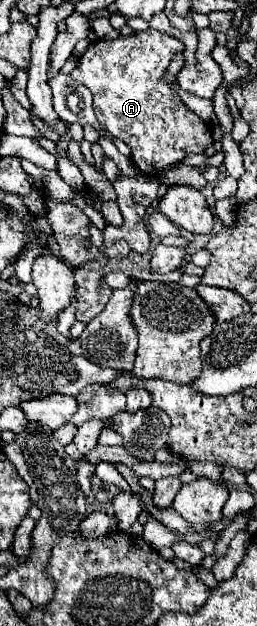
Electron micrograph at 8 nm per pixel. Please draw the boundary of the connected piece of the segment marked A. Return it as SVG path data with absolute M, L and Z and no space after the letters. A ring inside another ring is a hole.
M148 29L132 37L120 35L112 41L92 41L72 71L72 77L92 91L100 127L130 147L130 159L148 177L180 163L192 153L204 153L214 143L210 127L182 103L170 85L164 85L164 71L172 55L182 51L182 41Z

